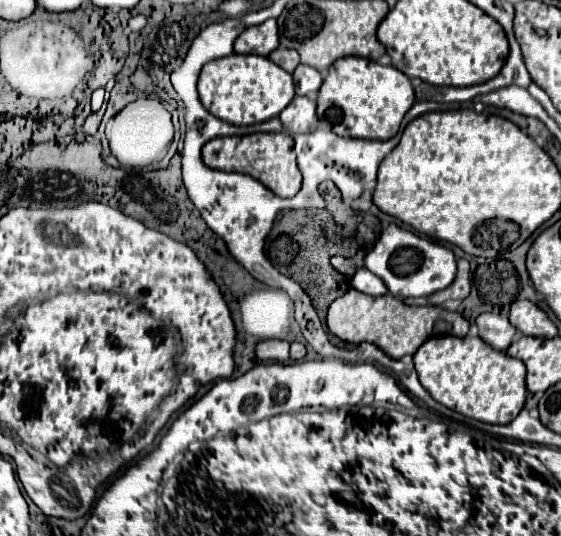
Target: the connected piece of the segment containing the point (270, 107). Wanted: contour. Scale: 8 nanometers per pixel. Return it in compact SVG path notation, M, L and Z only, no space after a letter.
M227 55L223 59L209 61L199 75L197 83L199 99L203 107L233 125L255 125L271 117L277 117L293 99L293 77L279 65L261 55Z

